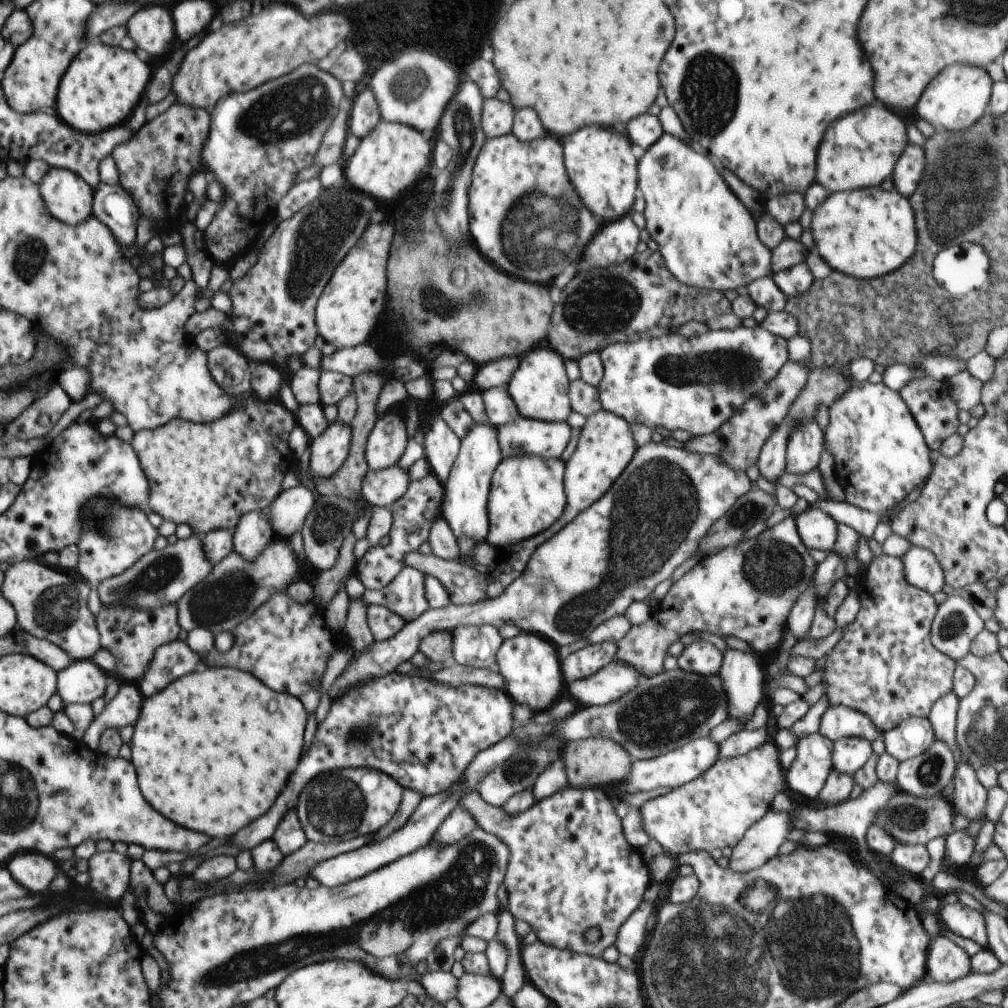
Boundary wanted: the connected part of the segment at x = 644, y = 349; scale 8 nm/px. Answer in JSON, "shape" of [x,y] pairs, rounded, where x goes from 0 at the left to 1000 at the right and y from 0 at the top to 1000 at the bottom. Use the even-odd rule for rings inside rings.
{"shape":[[[754,322],[748,325],[734,323],[729,327],[708,327],[688,335],[681,335],[681,333],[675,333],[675,331],[662,330],[660,333],[639,335],[631,337],[630,339],[611,339],[599,345],[599,347],[594,350],[594,353],[597,357],[599,370],[592,385],[598,407],[619,415],[626,423],[629,421],[639,421],[639,423],[643,423],[647,429],[650,428],[652,424],[663,428],[677,426],[681,427],[681,429],[685,429],[688,434],[712,430],[714,425],[718,423],[718,419],[722,419],[746,393],[752,395],[752,391],[762,383],[762,379],[764,379],[766,375],[770,375],[770,372],[774,369],[774,365],[776,365],[784,355],[782,350],[782,338],[774,333],[768,333],[768,331],[761,329],[758,325],[755,325]]]}

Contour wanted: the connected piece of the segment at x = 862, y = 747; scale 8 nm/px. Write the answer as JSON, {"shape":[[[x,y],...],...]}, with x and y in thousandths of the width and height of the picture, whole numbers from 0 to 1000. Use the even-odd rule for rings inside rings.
{"shape":[[[833,732],[826,736],[825,761],[831,766],[846,770],[865,748],[864,737],[859,732]]]}

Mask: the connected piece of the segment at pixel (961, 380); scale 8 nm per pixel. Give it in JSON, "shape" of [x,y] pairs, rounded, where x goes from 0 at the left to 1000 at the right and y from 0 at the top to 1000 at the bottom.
{"shape":[[[959,366],[948,371],[941,378],[942,395],[948,399],[950,407],[962,408],[972,400],[975,380],[964,373]]]}

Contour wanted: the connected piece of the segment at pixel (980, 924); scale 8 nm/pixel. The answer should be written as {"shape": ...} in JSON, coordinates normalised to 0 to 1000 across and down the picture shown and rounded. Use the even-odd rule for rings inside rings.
{"shape":[[[948,895],[938,898],[932,906],[933,916],[939,923],[953,931],[968,935],[972,941],[979,941],[978,917],[974,905]]]}

